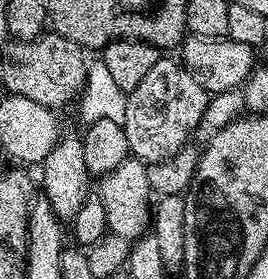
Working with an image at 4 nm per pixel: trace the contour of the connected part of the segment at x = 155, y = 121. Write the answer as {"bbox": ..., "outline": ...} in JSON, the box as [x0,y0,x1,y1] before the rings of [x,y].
{"bbox":[122,58,209,164],"outline":[[[168,58],[154,62],[150,74],[134,91],[127,93],[122,125],[129,153],[145,164],[157,164],[170,159],[189,143],[191,132],[200,126],[200,119],[208,105],[209,93],[179,63]]]}

